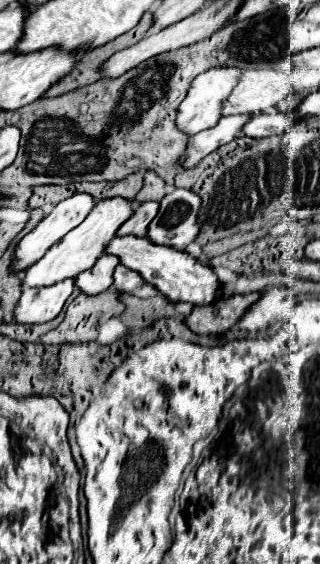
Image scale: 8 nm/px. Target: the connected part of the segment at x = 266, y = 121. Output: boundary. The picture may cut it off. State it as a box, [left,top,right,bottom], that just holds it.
[242,112,290,138]

